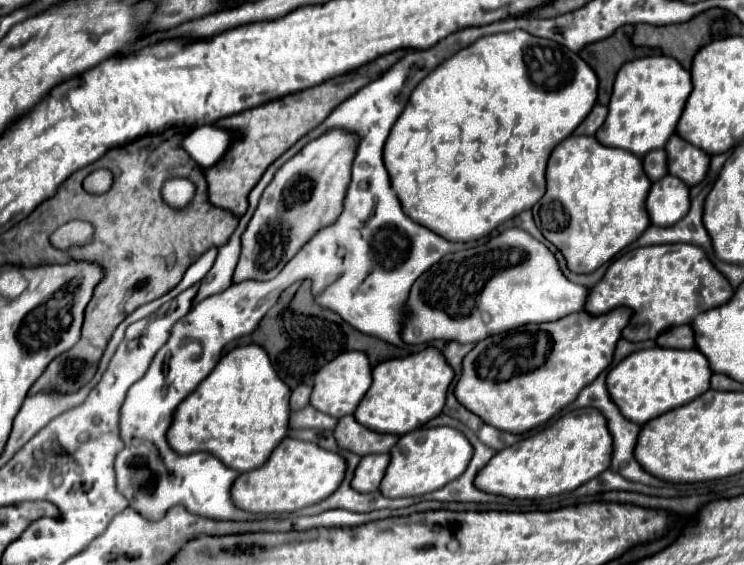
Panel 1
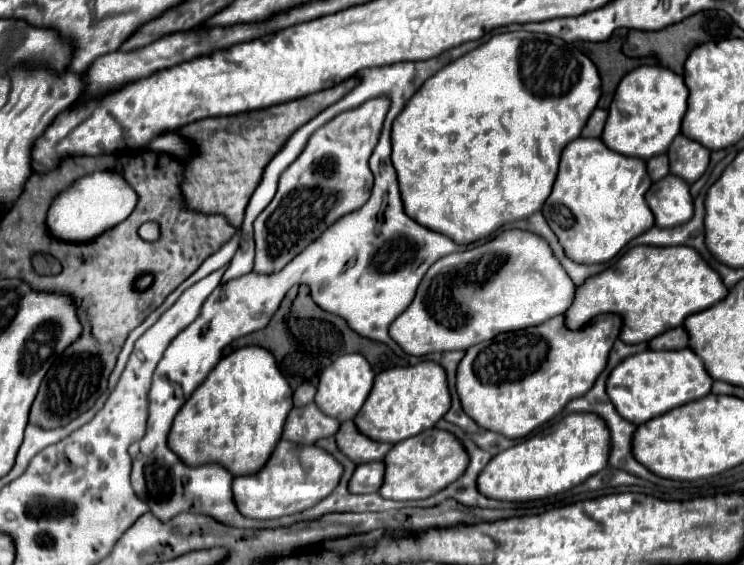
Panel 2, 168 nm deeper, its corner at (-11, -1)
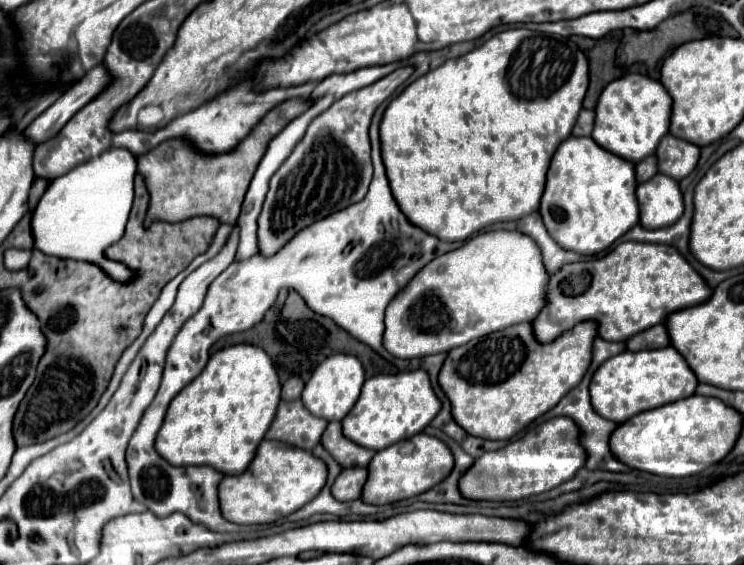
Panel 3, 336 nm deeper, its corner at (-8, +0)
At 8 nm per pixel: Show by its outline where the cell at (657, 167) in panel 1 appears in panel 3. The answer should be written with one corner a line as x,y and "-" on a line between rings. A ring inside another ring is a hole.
654,155
652,157
646,157
644,161
636,163
634,169
636,169
636,181
638,183
644,183
644,181
652,179
658,173
658,169
656,169
656,157

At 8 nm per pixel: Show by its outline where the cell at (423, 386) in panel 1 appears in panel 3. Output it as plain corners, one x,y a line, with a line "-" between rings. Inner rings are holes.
424,369
398,373
398,375
376,375
364,381
364,389
342,421
342,433
346,439
360,443
372,451
382,451
392,443
408,439
420,433
440,411
440,401
430,387
428,373

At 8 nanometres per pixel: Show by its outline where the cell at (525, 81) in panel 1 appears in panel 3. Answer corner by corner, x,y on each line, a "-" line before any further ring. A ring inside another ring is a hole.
508,29
494,35
490,41
480,45
478,49
458,57
448,59
434,71
412,81
398,97
390,101
384,111
380,123
380,143
382,143
382,159
386,165
386,175
390,181
392,195
400,207
400,211
412,221
416,227
424,229
426,233
440,237
442,241
464,241
470,235
478,233
480,229
498,223
498,221
518,221
520,217
532,213
540,205
540,197
546,183
546,171
556,147
572,133
576,117
582,109
582,99
588,89
588,59
586,55
566,37
544,35
530,29

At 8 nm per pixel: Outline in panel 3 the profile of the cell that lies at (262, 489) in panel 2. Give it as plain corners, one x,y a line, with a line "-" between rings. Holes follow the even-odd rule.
262,441
256,449
256,455
250,463
250,467
240,473
240,475
228,475
220,481
218,485
218,499
220,499
220,511
222,515
238,525
254,525
254,523
274,523
280,517
286,517
290,513
294,513
296,509
304,507
308,501
312,501
312,497
316,497
316,493
320,493
320,489
324,487
324,477
328,475
328,471
324,469
324,463
318,457
312,457
310,451
304,449
296,449
292,445
280,443
280,441

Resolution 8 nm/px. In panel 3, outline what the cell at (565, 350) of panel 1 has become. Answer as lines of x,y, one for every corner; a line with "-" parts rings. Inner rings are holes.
594,321
578,323
546,345
536,341
530,323
518,323
450,349
438,383
450,399
454,421
474,437
492,441
512,439
534,419
556,407
572,385
578,385
590,365
594,339

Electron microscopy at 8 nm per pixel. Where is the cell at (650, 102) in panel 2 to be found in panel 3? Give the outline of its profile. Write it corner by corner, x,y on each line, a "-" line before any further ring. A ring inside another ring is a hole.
626,75
608,83
596,105
596,125
592,139
610,153
620,155
632,163
642,161
656,153
660,137
668,133
672,111
672,97
662,87
660,81
654,81
646,75

